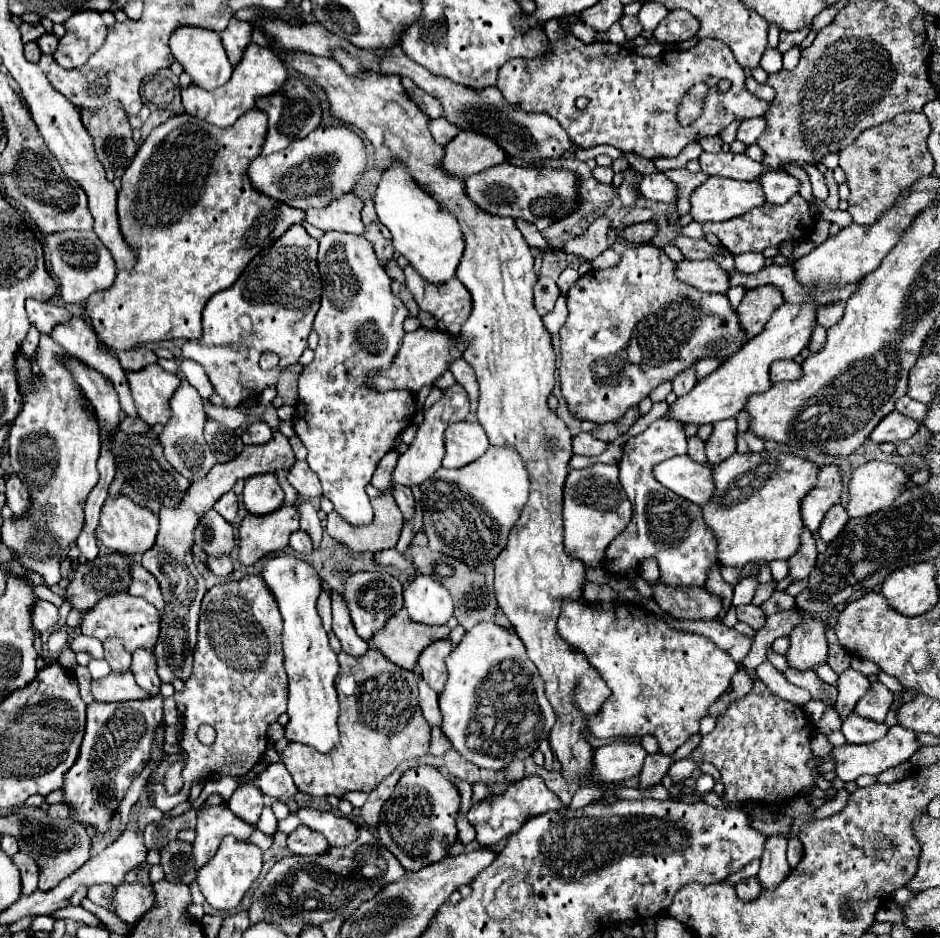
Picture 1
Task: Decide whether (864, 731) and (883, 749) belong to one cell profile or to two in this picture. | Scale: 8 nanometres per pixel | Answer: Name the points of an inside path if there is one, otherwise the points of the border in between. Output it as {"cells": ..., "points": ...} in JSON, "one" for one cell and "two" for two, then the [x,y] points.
{"cells":"two","points":[[847,743],[860,745],[877,742],[878,740],[881,740],[882,738],[884,738],[884,736],[886,736],[889,728]]}

